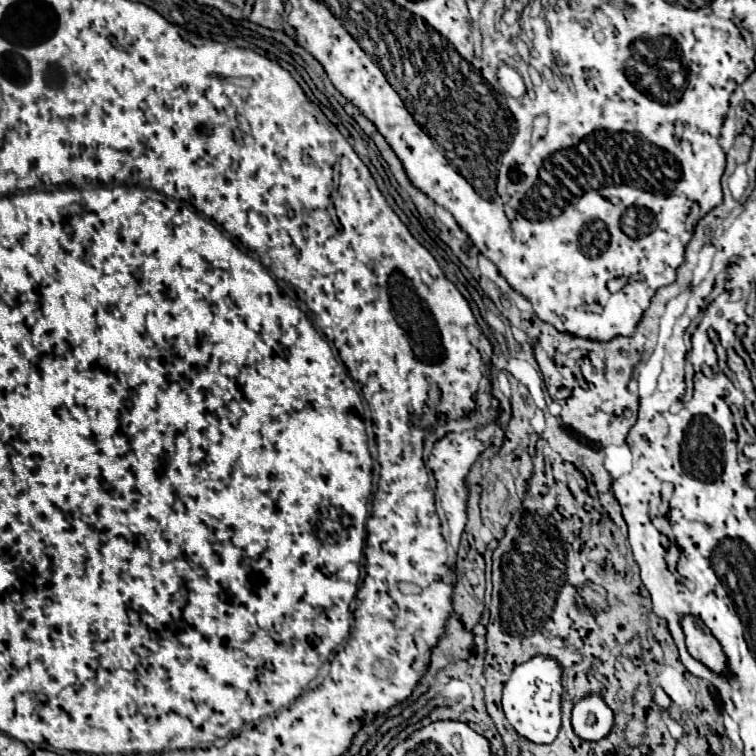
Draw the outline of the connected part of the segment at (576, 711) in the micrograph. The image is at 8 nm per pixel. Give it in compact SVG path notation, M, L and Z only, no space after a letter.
M589 695L573 707L573 731L583 741L601 741L613 729L613 713L599 695Z

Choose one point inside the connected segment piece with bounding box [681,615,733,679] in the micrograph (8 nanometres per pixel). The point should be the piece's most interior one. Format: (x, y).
(701, 644)

